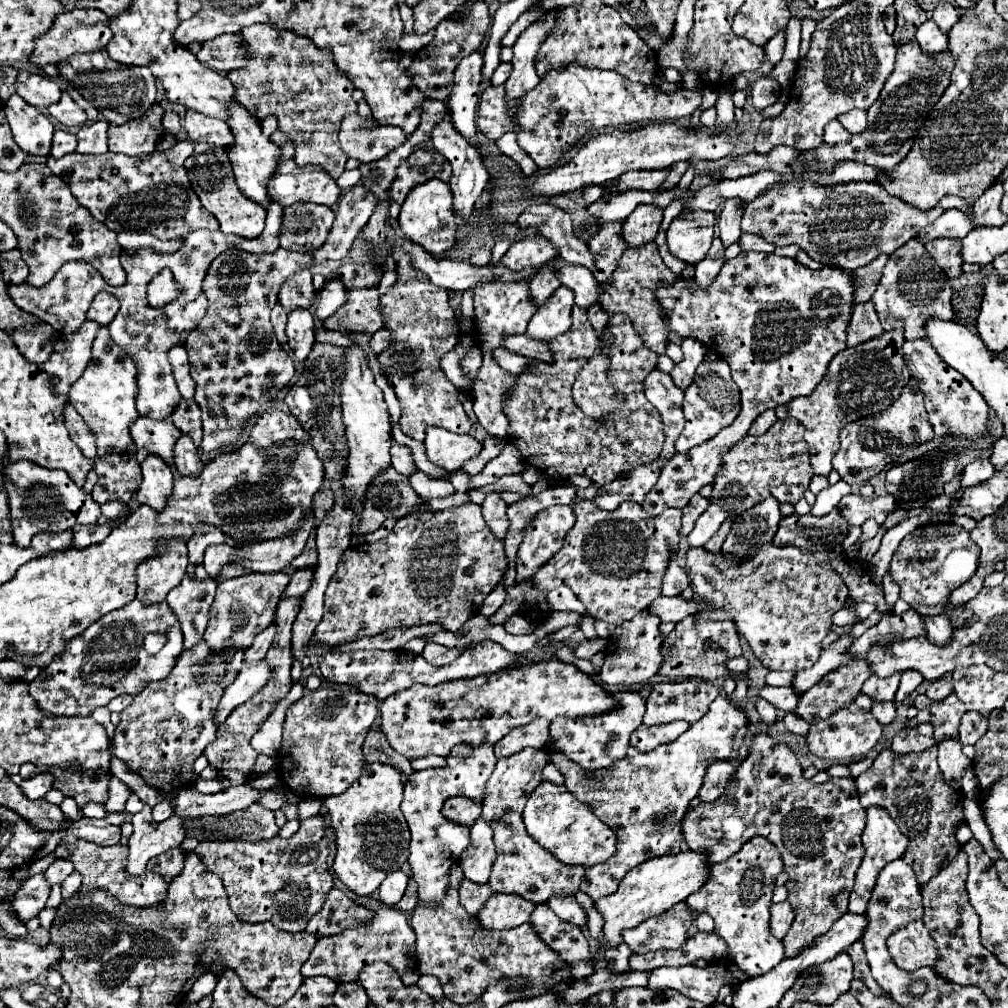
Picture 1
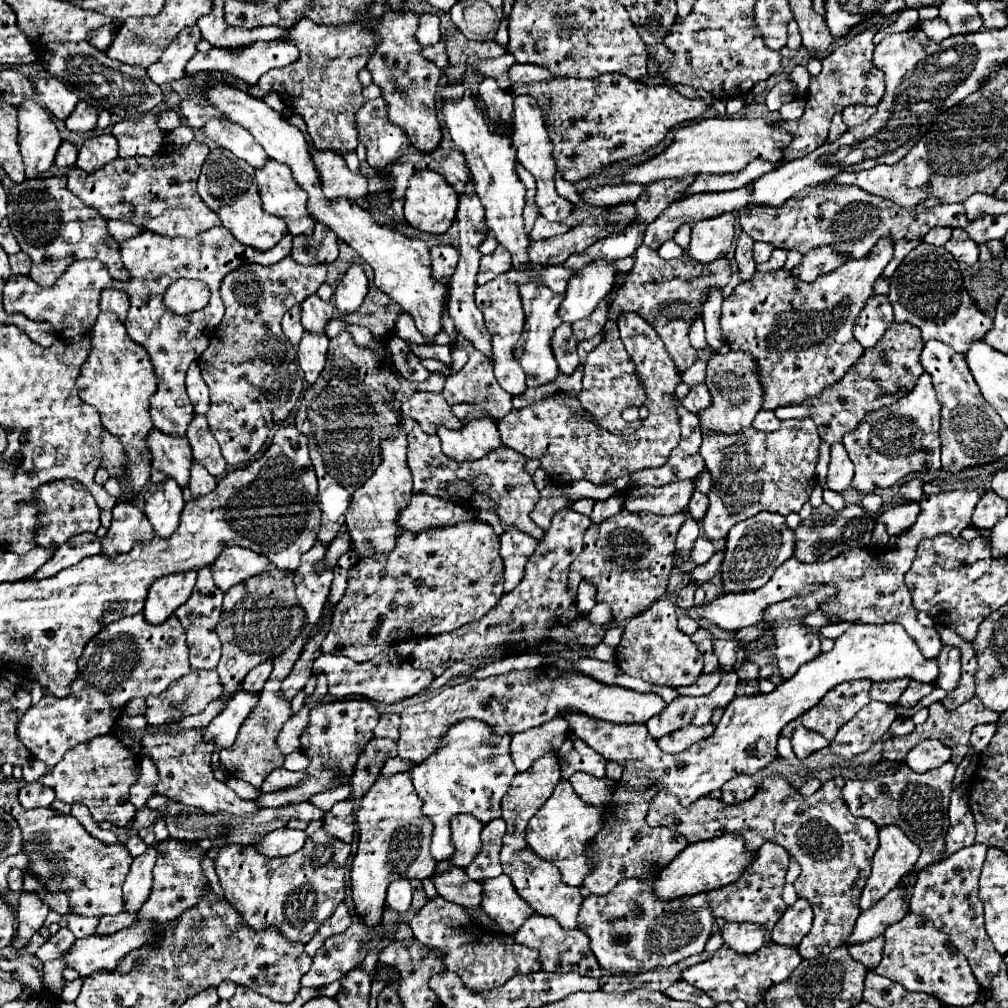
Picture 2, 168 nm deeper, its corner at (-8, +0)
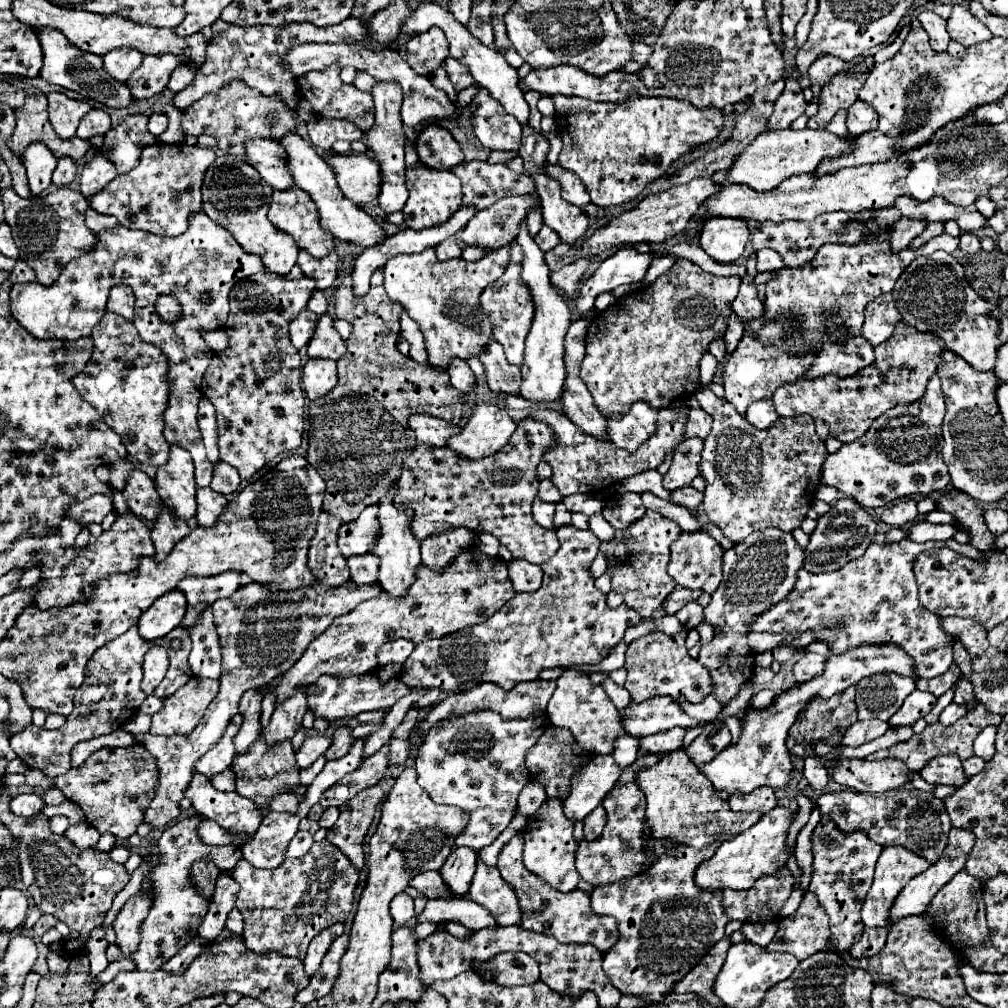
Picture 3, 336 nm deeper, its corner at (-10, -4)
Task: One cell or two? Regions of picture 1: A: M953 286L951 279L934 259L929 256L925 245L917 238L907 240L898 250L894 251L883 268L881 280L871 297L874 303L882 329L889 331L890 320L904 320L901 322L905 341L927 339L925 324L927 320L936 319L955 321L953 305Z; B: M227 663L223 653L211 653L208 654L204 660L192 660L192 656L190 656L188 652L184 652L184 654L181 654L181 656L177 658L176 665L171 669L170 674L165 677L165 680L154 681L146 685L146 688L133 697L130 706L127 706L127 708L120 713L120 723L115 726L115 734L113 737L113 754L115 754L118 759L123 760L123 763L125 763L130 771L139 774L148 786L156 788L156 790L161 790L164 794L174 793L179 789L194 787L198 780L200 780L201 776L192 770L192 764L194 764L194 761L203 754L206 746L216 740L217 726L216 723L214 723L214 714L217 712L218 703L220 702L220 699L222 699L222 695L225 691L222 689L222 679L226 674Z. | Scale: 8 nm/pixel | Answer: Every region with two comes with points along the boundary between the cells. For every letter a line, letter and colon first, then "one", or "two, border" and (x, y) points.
A: one
B: one

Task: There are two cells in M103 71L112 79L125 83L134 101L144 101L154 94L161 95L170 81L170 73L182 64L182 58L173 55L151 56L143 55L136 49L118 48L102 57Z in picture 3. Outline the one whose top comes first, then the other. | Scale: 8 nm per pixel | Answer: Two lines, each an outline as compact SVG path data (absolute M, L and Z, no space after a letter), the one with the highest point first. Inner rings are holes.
M118 48L102 57L103 71L112 79L125 83L128 75L139 68L143 54L136 49Z
M143 55L139 68L125 80L134 101L144 101L154 94L161 95L170 81L170 73L182 64L182 58L173 55Z

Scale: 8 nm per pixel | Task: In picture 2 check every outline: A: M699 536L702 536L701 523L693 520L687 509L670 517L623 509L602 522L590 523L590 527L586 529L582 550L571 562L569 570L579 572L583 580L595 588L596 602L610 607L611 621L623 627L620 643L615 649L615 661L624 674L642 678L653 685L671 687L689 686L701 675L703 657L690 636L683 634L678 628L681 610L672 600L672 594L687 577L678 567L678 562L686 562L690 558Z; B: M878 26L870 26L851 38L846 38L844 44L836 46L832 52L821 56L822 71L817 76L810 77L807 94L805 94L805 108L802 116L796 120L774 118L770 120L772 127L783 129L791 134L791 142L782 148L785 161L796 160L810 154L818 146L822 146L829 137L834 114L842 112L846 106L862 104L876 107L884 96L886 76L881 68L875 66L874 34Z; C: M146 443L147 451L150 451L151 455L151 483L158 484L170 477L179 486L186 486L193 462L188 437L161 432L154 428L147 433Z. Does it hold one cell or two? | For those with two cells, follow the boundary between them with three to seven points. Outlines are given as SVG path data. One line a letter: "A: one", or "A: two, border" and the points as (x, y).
A: two, border (683, 512), (685, 519), (676, 534), (664, 591), (647, 608), (630, 617), (622, 626)
B: one
C: one

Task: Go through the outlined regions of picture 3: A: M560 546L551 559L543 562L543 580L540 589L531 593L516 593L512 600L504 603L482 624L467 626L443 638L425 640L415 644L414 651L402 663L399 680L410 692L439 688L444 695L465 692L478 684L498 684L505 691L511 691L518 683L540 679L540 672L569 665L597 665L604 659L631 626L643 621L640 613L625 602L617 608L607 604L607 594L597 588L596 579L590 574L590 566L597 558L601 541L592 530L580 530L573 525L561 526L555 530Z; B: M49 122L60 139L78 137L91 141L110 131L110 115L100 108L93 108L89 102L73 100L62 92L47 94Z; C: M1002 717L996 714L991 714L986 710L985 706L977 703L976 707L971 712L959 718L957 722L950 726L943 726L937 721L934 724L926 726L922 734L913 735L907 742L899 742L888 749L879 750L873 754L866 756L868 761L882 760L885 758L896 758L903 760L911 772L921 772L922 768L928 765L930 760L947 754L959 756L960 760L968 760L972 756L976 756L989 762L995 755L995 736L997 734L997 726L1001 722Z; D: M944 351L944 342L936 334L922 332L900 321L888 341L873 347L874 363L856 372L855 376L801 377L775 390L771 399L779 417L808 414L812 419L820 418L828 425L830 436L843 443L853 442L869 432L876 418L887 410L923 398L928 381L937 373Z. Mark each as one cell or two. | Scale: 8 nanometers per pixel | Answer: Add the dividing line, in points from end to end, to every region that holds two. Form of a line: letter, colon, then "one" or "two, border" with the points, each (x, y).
A: one
B: two, border (93, 109), (77, 125), (76, 136)
C: two, border (996, 727), (994, 725), (986, 725), (975, 736), (972, 742), (974, 755)
D: one

